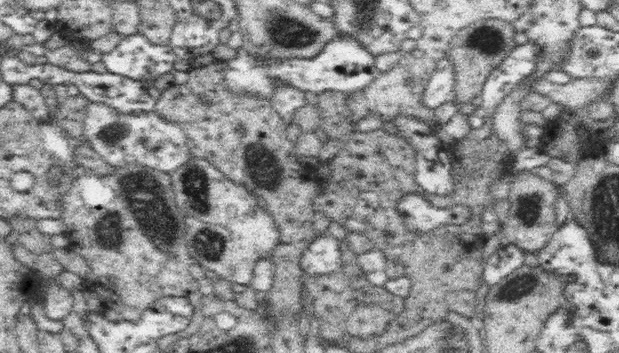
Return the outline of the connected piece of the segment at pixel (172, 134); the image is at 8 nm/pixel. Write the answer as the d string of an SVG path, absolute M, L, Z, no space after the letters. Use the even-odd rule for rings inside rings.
M89 101L82 125L83 136L89 140L89 145L113 167L134 163L143 165L147 168L147 171L171 173L190 159L191 147L189 147L188 138L184 134L183 128L172 120L162 118L156 110L124 114L104 103Z

